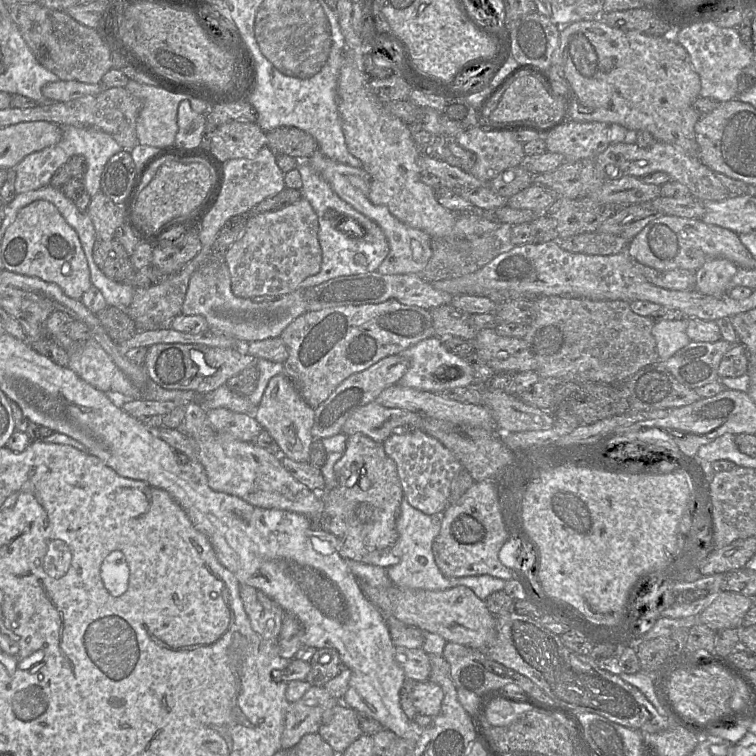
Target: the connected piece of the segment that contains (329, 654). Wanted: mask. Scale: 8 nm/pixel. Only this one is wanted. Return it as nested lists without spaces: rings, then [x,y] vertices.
[[[332,648],[318,649],[309,663],[311,669],[306,682],[311,686],[324,686],[345,668],[339,653]]]

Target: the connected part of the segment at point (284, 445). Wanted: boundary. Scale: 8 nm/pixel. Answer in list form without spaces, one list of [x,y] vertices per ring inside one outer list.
[[[284,373],[270,379],[253,415],[262,429],[266,430],[277,443],[279,456],[288,457],[296,462],[308,462],[313,442],[311,429],[314,423],[314,409],[305,402]]]

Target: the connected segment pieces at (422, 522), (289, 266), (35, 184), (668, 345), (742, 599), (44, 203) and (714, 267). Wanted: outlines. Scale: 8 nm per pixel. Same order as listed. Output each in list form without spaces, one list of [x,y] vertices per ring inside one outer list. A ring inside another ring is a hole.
[[[404,497],[400,504],[396,520],[398,539],[392,546],[392,553],[400,558],[400,562],[387,568],[387,574],[393,584],[402,588],[419,588],[441,591],[455,586],[470,588],[481,600],[486,600],[492,593],[504,590],[506,581],[491,575],[476,575],[465,577],[447,577],[436,564],[432,545],[438,536],[443,519],[443,513],[425,514],[414,508]]]
[[[304,198],[284,208],[252,216],[240,237],[222,255],[231,276],[233,294],[240,298],[250,299],[278,297],[295,291],[305,278],[317,274],[322,262],[318,226],[318,217],[310,203]]]
[[[52,145],[27,155],[15,166],[16,193],[37,190],[50,184],[54,172],[69,160],[59,145]]]
[[[685,317],[654,324],[652,335],[656,341],[659,362],[666,361],[691,341],[686,333],[687,320]]]
[[[721,591],[717,598],[698,616],[698,622],[714,631],[741,628],[741,622],[754,605],[755,598],[749,598],[733,591]]]
[[[35,200],[19,210],[1,239],[1,258],[4,269],[56,283],[68,297],[77,300],[92,286],[77,232],[47,200]]]
[[[708,260],[695,271],[695,289],[701,294],[715,298],[727,295],[728,283],[738,271],[738,267],[730,261]]]

